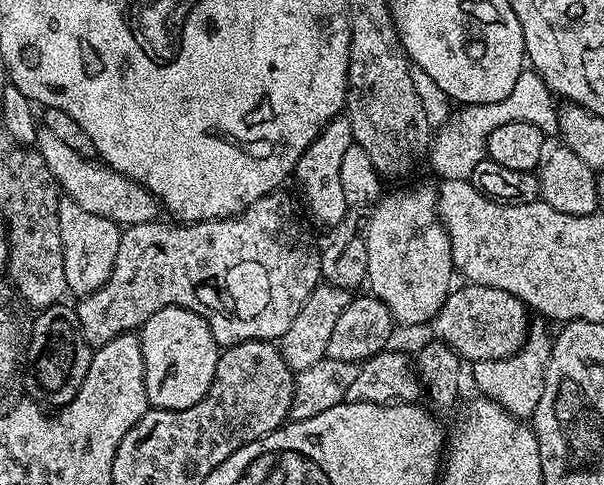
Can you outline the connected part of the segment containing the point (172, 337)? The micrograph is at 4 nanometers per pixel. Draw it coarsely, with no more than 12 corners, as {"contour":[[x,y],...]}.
{"contour":[[194,311],[138,330],[148,404],[194,407],[221,350]]}

